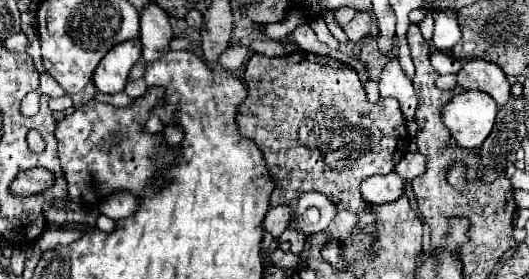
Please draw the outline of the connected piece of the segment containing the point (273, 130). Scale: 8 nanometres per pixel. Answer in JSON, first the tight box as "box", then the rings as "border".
{"box":[236,52,408,236],"border":[[[294,52],[290,56],[268,58],[254,54],[244,72],[248,98],[238,106],[236,124],[244,138],[254,140],[264,152],[272,180],[276,182],[270,206],[294,204],[302,192],[322,192],[334,200],[336,210],[350,210],[358,216],[358,228],[374,236],[374,222],[370,220],[368,202],[360,194],[360,180],[374,174],[390,174],[400,158],[408,152],[406,118],[398,100],[380,98],[378,104],[366,100],[364,86],[356,70],[338,60],[316,56],[310,52]]]}

